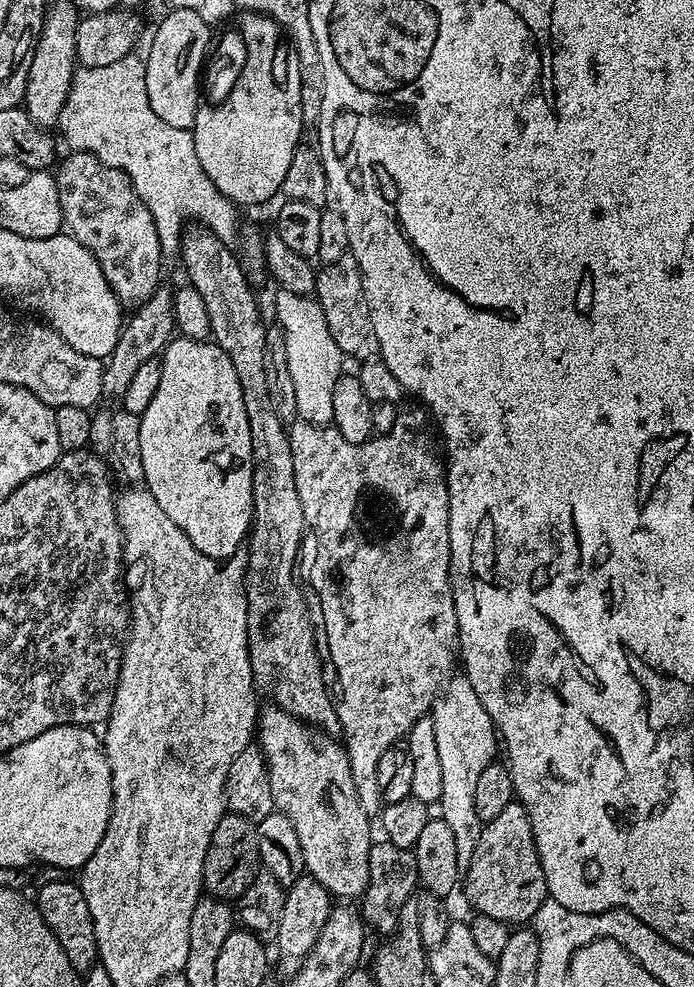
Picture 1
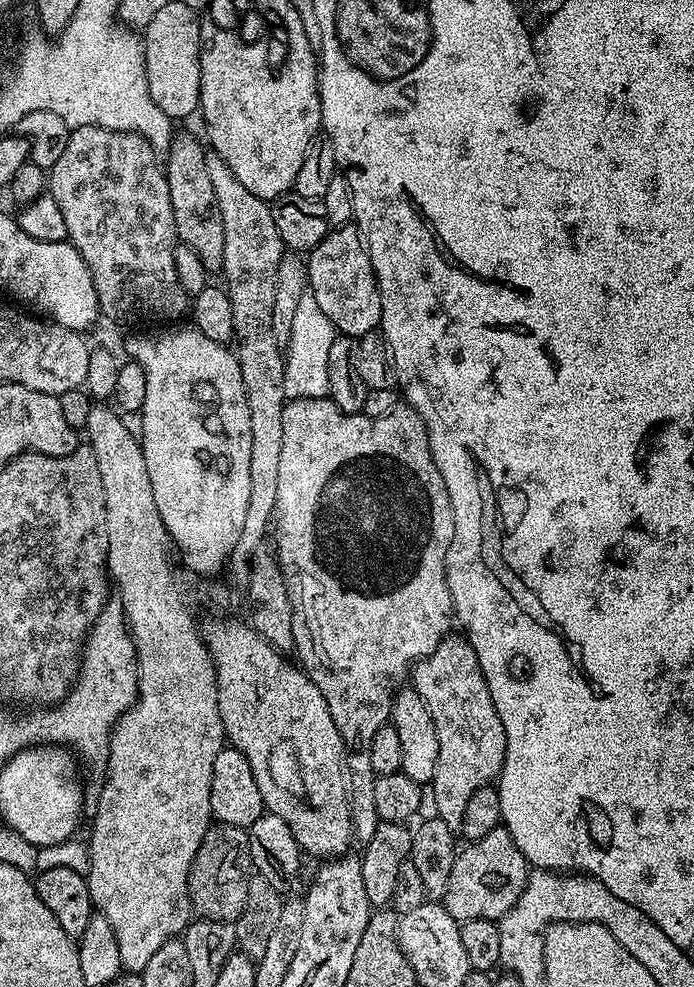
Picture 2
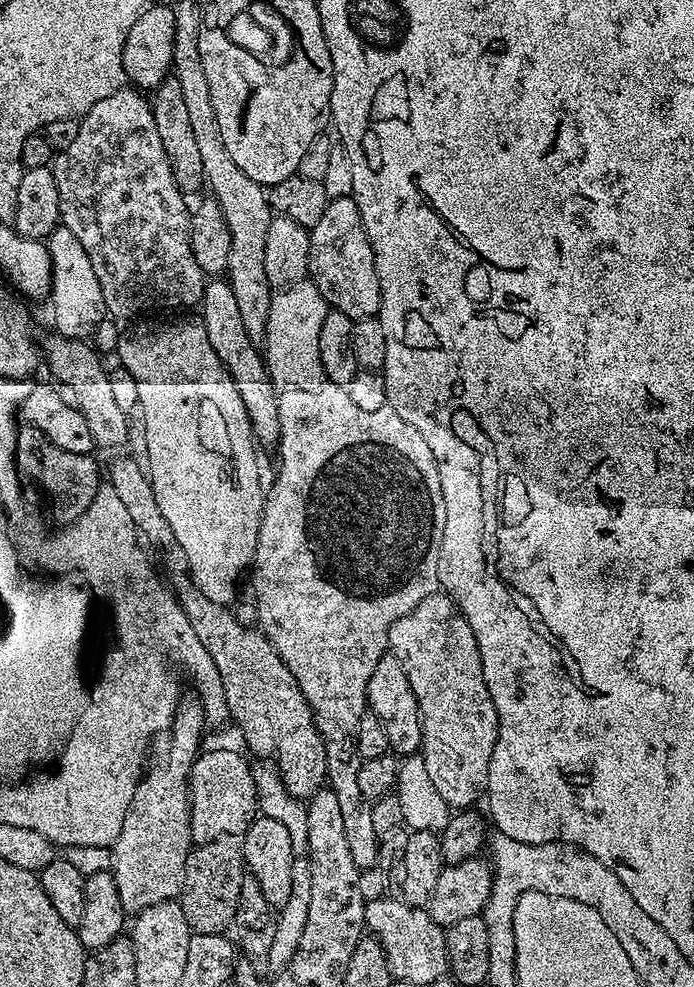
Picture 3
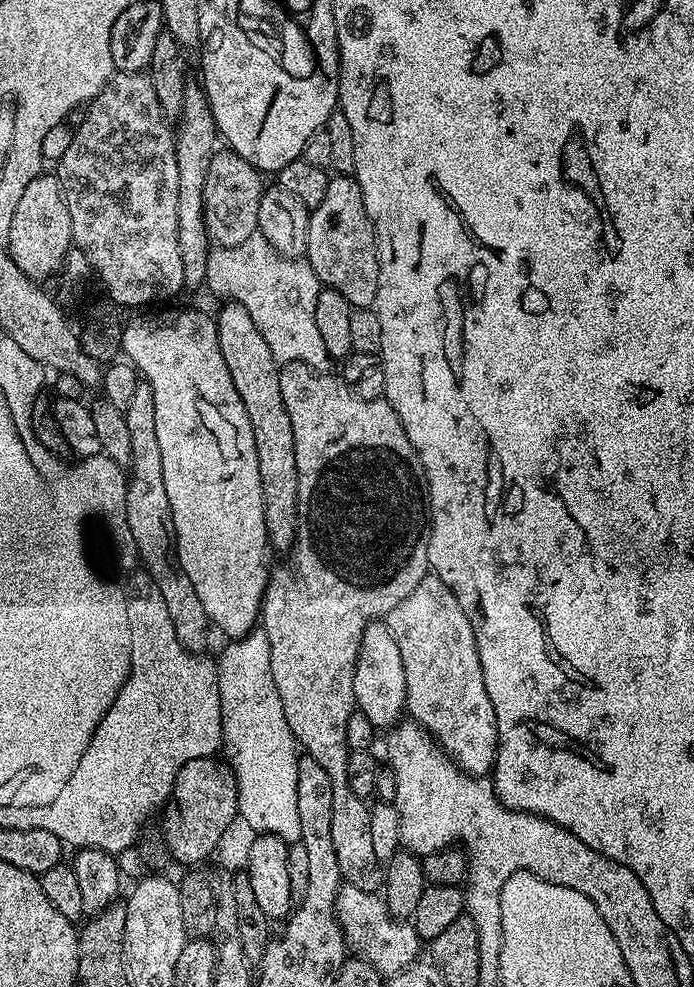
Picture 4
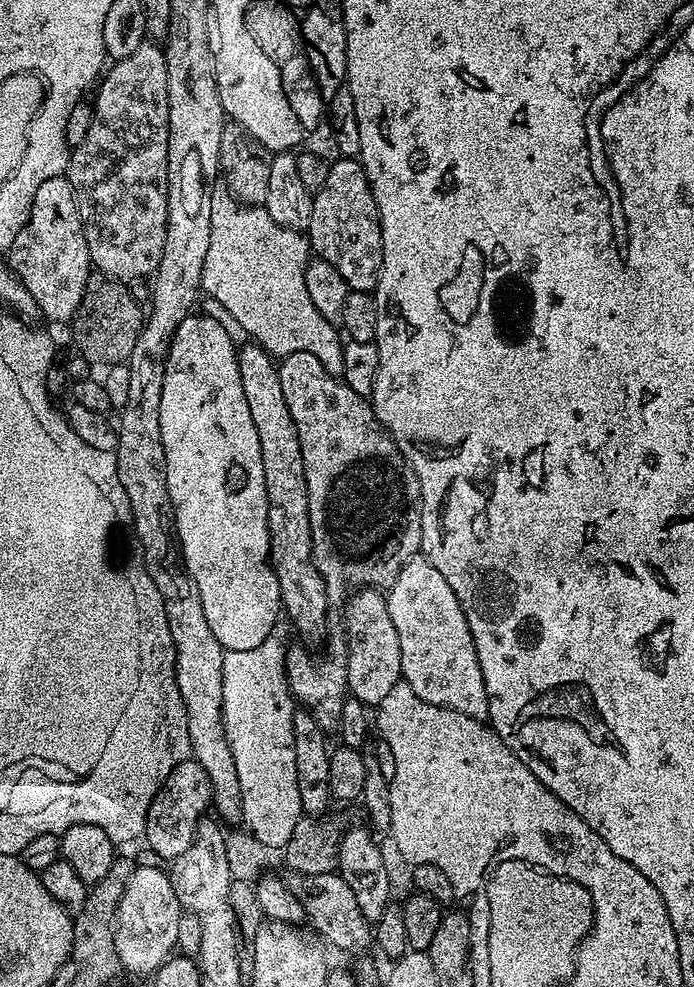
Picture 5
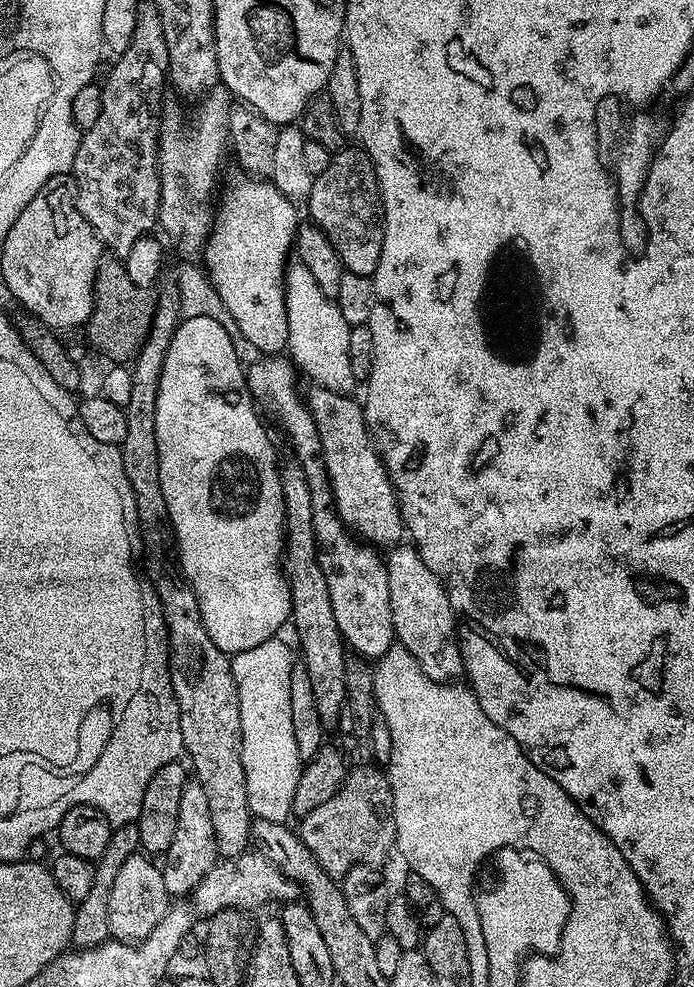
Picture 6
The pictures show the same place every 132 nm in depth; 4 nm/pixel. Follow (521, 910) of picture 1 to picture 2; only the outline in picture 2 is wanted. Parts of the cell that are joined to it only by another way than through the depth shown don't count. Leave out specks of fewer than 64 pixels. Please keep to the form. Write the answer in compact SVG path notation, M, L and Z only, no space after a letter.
M503 826L490 830L486 838L469 843L468 849L457 851L454 870L450 870L450 882L442 903L457 922L486 918L499 920L512 909L528 885L530 865L518 850L514 838Z

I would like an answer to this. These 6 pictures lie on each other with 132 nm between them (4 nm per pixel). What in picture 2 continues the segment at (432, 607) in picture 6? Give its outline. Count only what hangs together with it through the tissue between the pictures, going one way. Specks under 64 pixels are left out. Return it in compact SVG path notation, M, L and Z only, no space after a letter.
M463 635L445 636L429 656L417 660L410 684L422 694L422 702L426 702L430 718L434 718L434 730L438 730L438 766L430 785L430 798L438 819L458 830L474 790L492 784L500 775L506 754L506 730L502 730L502 718L494 710L478 654L474 654Z

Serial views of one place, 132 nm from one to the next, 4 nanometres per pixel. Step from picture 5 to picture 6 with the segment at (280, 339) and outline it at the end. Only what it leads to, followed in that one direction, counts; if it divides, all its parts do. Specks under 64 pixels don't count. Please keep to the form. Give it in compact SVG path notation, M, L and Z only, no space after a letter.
M289 263L284 277L284 297L288 310L288 347L291 359L313 376L315 383L331 392L355 393L358 382L350 367L350 334L352 328L342 318L342 310L333 297L327 296L314 282L306 266Z

